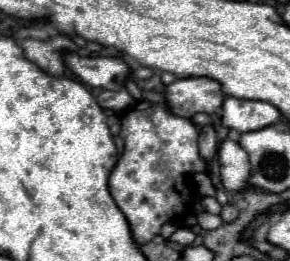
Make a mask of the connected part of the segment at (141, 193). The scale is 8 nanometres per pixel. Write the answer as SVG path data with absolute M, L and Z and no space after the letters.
M152 105L144 111L128 111L122 117L122 131L124 139L124 151L116 163L116 167L110 173L108 187L110 195L116 201L118 209L128 219L132 237L138 245L148 243L154 235L160 233L160 227L179 215L183 215L190 207L184 199L180 198L178 189L184 187L186 175L196 171L206 171L206 163L202 163L202 157L198 155L198 129L190 119L182 119L172 115L170 109L164 109L164 105Z

